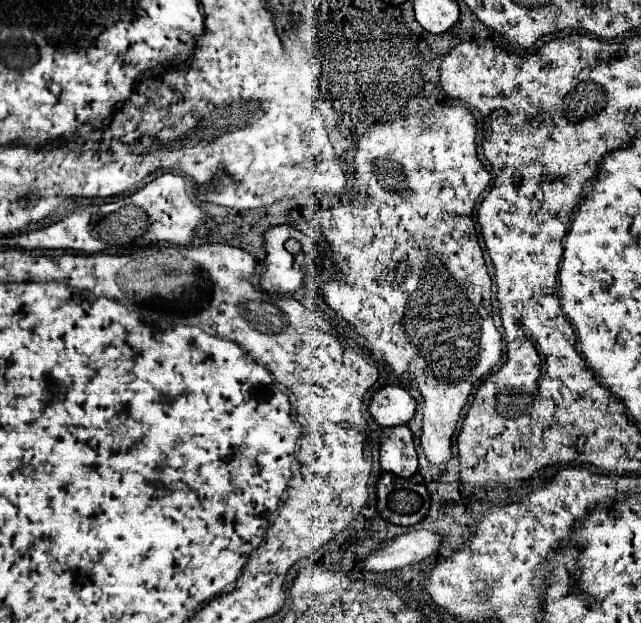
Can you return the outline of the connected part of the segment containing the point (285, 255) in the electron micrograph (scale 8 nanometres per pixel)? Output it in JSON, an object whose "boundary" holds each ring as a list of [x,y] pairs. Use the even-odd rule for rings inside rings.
{"boundary":[[[277,225],[277,227],[271,227],[269,231],[265,231],[263,235],[263,245],[265,245],[265,267],[261,271],[261,277],[259,277],[259,285],[265,289],[265,291],[273,291],[273,293],[293,293],[297,291],[299,287],[303,287],[303,277],[305,277],[305,267],[307,265],[315,265],[315,259],[317,259],[317,269],[321,267],[321,257],[317,257],[317,249],[313,247],[313,241],[311,237],[307,237],[305,233],[293,229],[293,227],[287,227],[287,225]],[[287,239],[297,239],[301,245],[303,245],[303,251],[299,255],[293,255],[285,249],[285,241]]]}

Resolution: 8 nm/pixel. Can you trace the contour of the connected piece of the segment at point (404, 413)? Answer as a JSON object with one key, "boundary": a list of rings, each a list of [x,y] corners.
{"boundary":[[[385,385],[373,395],[369,413],[381,427],[407,425],[415,413],[415,399],[401,387]]]}

